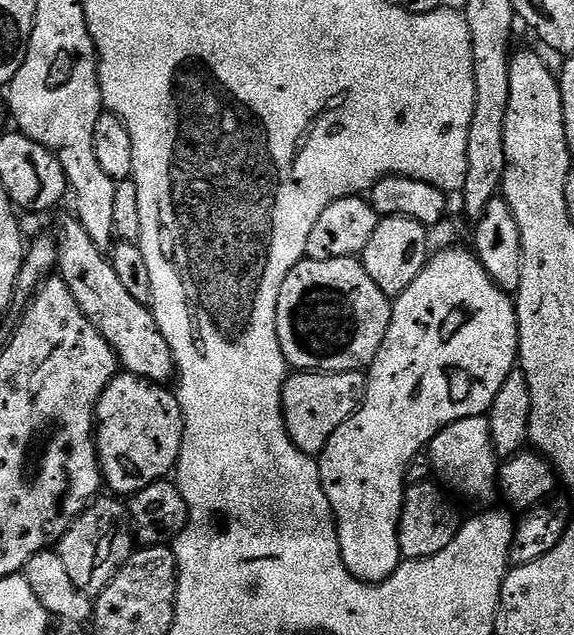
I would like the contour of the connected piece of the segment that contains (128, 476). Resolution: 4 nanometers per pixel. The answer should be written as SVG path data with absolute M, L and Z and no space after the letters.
M116 374L104 389L95 406L95 423L97 425L97 447L99 450L99 470L101 480L115 492L134 494L157 480L170 477L179 463L179 454L183 450L185 425L183 411L174 391L166 392L166 387L143 379L142 376Z

